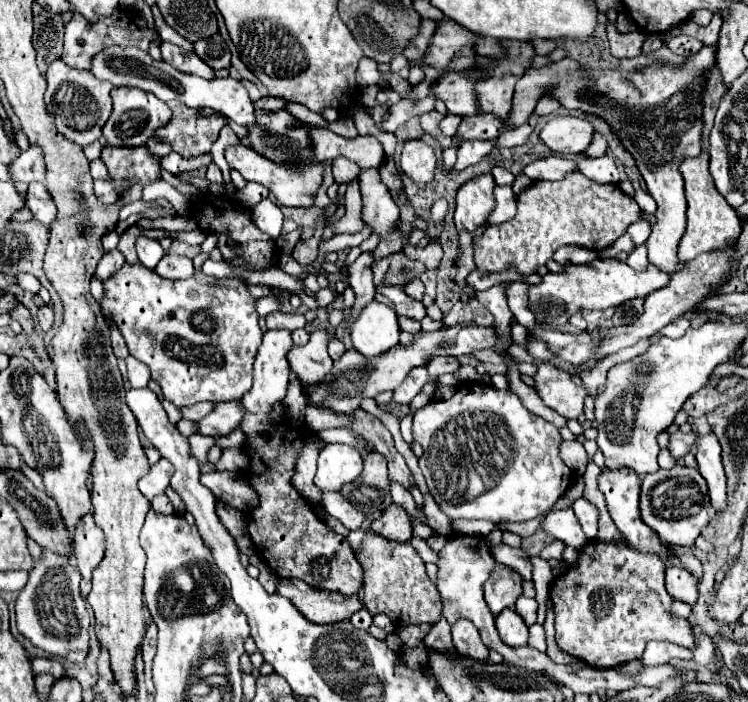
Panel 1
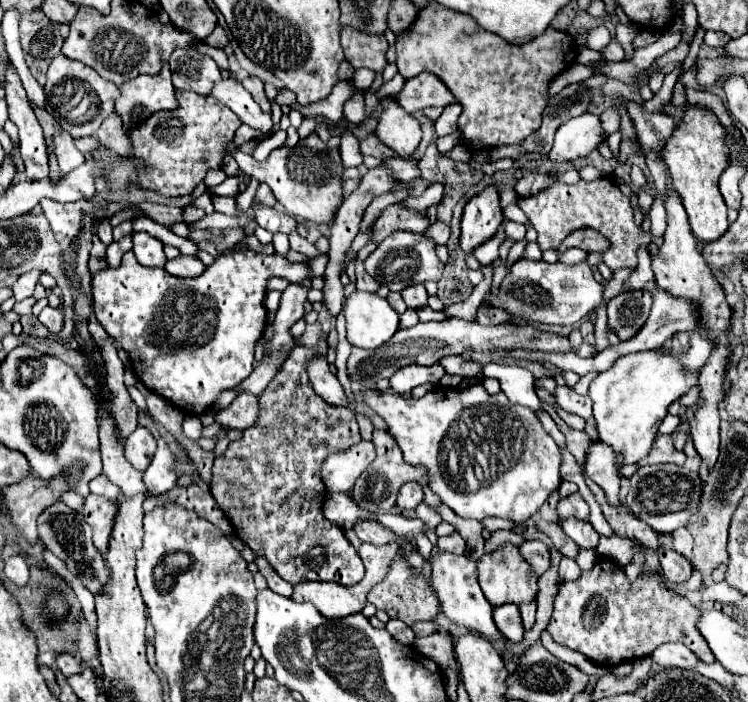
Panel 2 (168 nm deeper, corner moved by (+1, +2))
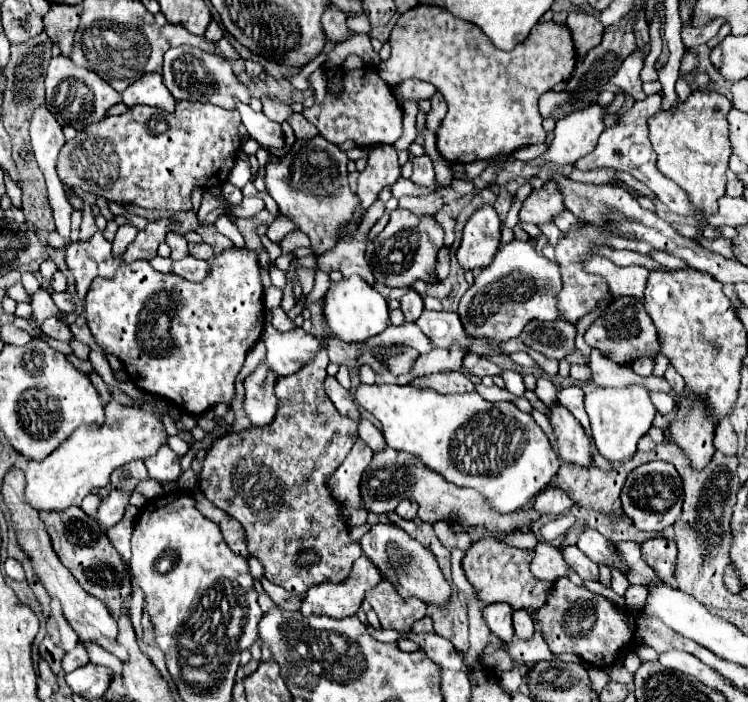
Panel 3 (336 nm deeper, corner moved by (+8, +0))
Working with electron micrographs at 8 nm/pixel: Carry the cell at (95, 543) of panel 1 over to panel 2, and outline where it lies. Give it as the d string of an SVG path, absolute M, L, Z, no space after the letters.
M89 494L85 500L85 508L81 510L87 524L91 524L95 534L95 546L101 554L107 552L109 536L111 536L111 524L115 522L115 502L105 500L103 496Z

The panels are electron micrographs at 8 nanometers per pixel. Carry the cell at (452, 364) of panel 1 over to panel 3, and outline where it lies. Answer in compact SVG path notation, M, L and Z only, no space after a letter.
M466 354L462 360L462 368L478 378L494 376L494 374L502 372L502 368L498 368L494 362L490 362L488 358L476 358L476 354Z

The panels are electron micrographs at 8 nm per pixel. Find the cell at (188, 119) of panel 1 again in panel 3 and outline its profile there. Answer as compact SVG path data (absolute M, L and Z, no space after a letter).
M180 100L172 114L150 106L132 106L120 116L102 118L100 122L88 126L88 130L78 132L74 140L68 140L60 152L58 176L74 190L92 192L106 200L130 202L148 210L186 212L192 210L190 194L194 188L212 188L226 182L240 148L238 126L240 114L236 114L236 110L226 110L214 104Z

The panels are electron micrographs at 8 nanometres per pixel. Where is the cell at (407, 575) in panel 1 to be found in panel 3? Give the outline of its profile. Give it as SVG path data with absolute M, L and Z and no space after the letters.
M380 580L378 586L366 592L366 600L378 614L382 628L408 632L410 626L426 616L426 604L420 598L400 598L392 582Z

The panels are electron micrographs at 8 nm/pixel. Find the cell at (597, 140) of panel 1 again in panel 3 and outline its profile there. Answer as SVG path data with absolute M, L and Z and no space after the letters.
M714 20L702 28L694 28L694 26L684 26L682 28L682 42L684 42L684 48L690 50L690 48L696 48L700 44L706 44L710 38L716 36L718 28L724 24L724 20Z

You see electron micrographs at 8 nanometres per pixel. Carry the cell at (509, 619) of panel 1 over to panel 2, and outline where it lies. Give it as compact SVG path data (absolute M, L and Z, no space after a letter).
M505 604L493 610L493 620L499 628L499 632L509 640L509 642L521 642L523 640L523 624L519 616L519 606L515 604Z

